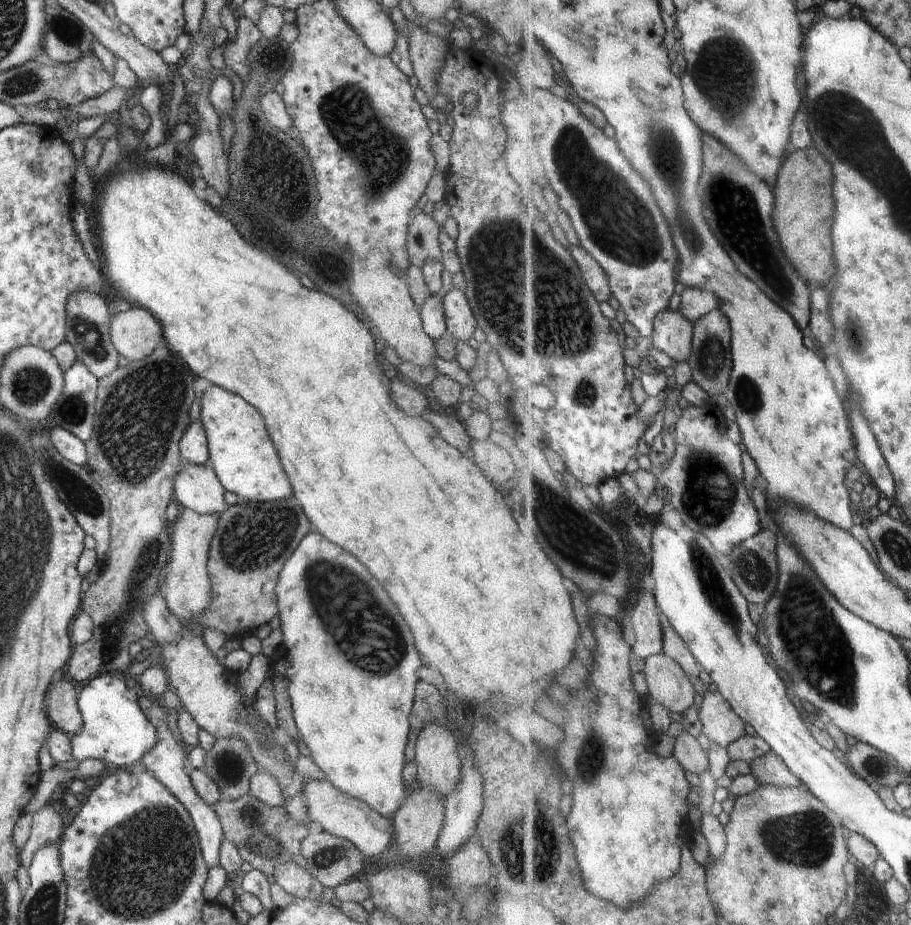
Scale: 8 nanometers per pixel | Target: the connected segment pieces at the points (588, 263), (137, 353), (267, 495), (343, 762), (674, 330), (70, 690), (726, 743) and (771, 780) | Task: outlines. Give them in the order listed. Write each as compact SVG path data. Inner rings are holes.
M569 245L574 258L581 266L587 283L601 302L608 302L612 298L613 290L610 277L600 261L580 245Z
M140 306L111 317L109 331L116 350L131 361L150 356L164 340L159 320Z
M216 385L205 390L200 400L200 419L207 436L209 464L225 490L234 492L242 500L262 503L294 496L260 413L240 396Z
M318 532L308 533L300 541L290 558L283 564L282 570L279 572L275 593L283 638L279 649L270 656L270 672L284 680L284 684L287 686L288 696L293 708L293 719L301 734L301 740L310 750L310 757L316 763L316 766L324 772L325 778L338 790L364 801L383 817L388 818L390 814L393 816L406 800L410 789L402 782L402 769L407 764L405 746L409 733L410 711L415 699L415 686L420 682L416 677L416 670L422 666L406 622L398 614L396 606L392 604L392 600L384 592L384 588L370 576L370 572L352 554L348 554L346 550L328 542ZM370 668L386 668L386 672L370 672Z
M668 310L658 316L653 336L654 346L659 351L664 352L671 357L675 364L684 362L684 360L690 362L691 356L693 355L694 339L695 324L682 313L681 310L678 310L677 312Z
M65 679L54 682L46 694L46 710L53 728L65 732L69 738L83 727L74 687Z
M708 690L704 694L700 718L703 724L702 732L711 742L726 749L746 735L746 720L736 712L720 690Z
M774 750L766 756L757 758L752 763L752 774L762 785L778 785L781 787L800 788L804 784L791 770L790 767L782 760L781 756Z

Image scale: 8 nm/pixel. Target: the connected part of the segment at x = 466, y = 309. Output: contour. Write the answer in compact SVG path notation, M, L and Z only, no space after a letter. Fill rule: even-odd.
M451 289L441 296L447 335L456 341L468 342L476 330L477 320L464 291Z

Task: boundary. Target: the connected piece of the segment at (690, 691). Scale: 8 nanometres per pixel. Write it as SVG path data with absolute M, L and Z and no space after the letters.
M664 652L646 660L646 668L651 696L668 711L684 714L694 706L697 688L684 667Z

